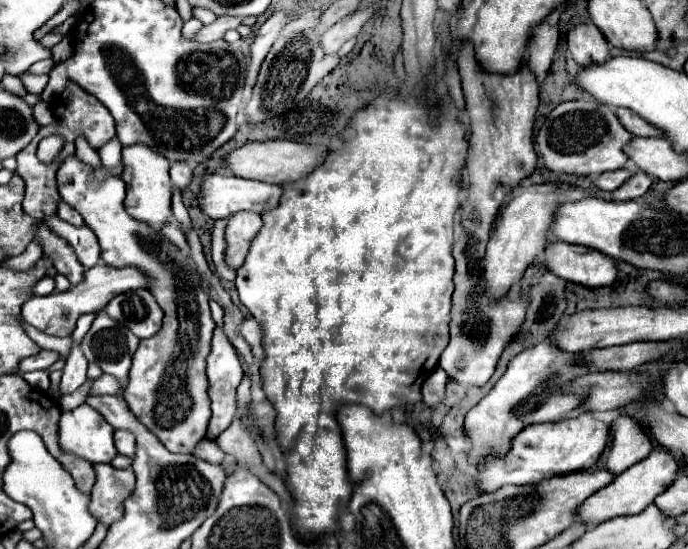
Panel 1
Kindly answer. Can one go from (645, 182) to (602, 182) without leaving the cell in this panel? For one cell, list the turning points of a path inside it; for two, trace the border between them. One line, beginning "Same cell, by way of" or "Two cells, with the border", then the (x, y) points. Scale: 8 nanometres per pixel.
Two cells, with the border (611, 192), (615, 191), (615, 189), (619, 189), (619, 187), (621, 187), (623, 183), (626, 183), (634, 175), (633, 167)

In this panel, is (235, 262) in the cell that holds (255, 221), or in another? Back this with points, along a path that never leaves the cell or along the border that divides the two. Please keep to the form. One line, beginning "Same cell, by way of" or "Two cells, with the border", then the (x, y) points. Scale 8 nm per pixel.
Same cell, by way of (239, 239)

